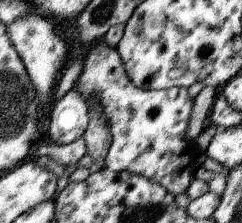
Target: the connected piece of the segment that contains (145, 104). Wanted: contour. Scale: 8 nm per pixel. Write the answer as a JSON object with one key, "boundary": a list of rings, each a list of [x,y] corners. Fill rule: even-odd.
{"boundary":[[[97,42],[89,47],[83,59],[83,66],[73,83],[73,89],[85,99],[87,106],[89,98],[95,98],[108,117],[107,123],[113,140],[104,167],[117,174],[128,172],[144,176],[150,181],[159,183],[173,196],[187,191],[196,169],[201,166],[202,159],[196,143],[184,137],[194,102],[188,95],[188,88],[176,86],[167,90],[143,90],[136,87],[126,75],[124,64],[117,50]]]}

